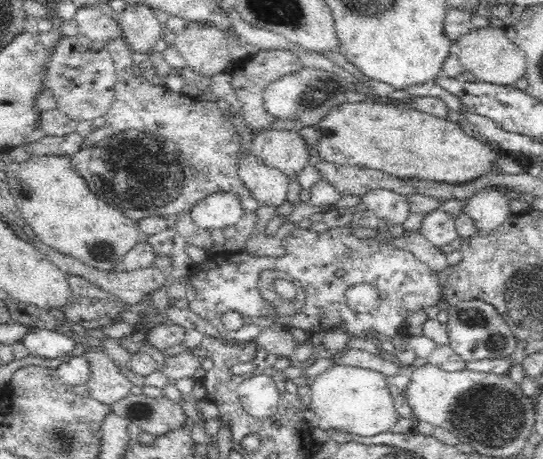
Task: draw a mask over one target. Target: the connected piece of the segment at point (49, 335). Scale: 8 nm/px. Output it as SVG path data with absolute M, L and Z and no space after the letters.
M45 327L31 329L29 333L25 333L21 343L29 350L30 355L57 361L58 357L73 351L76 345L69 337Z

